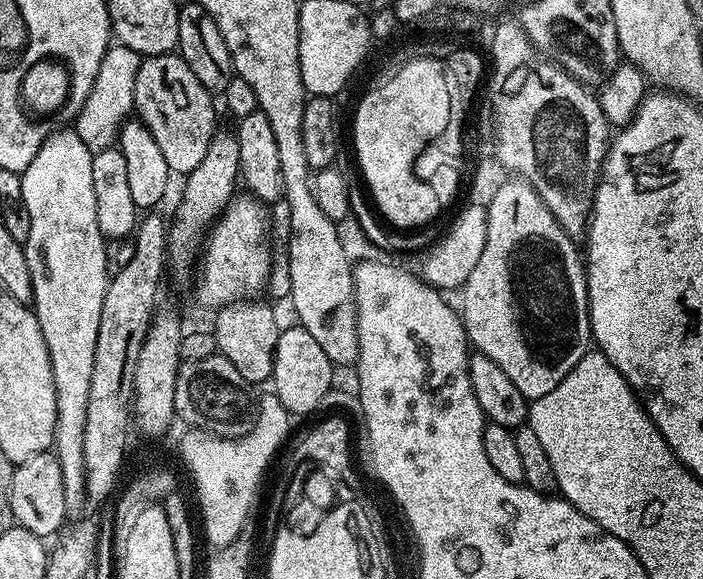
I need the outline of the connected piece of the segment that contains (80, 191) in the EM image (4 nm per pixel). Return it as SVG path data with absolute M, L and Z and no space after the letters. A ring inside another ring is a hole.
M71 127L52 132L40 140L40 149L21 175L22 198L30 210L30 238L24 245L26 262L30 266L32 302L42 334L46 338L52 362L56 387L56 443L54 451L62 466L64 497L69 510L84 506L84 459L82 434L85 426L85 406L88 401L90 374L92 373L94 346L96 345L98 318L102 298L108 289L110 265L105 248L106 237L98 230L98 216L94 206L94 176L92 174L92 149L78 138Z

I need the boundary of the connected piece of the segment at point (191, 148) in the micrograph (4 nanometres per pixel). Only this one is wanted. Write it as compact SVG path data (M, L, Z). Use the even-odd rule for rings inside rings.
M176 52L141 59L134 78L134 112L153 135L169 173L187 174L198 166L198 162L202 162L218 128L212 100L213 93L208 92L198 78L194 78L194 70L190 70Z

